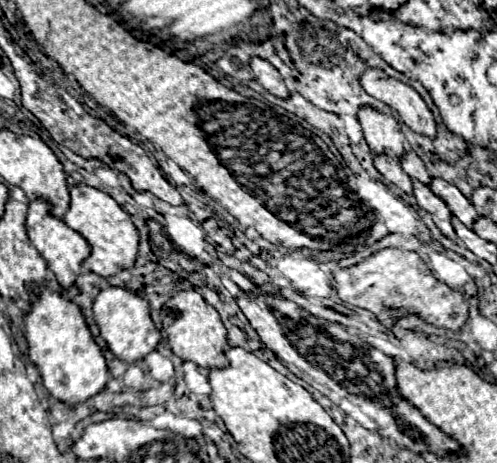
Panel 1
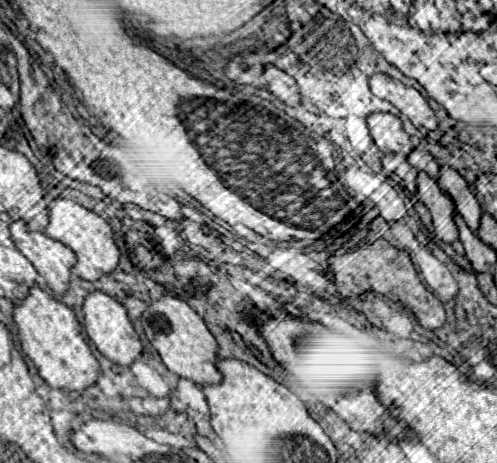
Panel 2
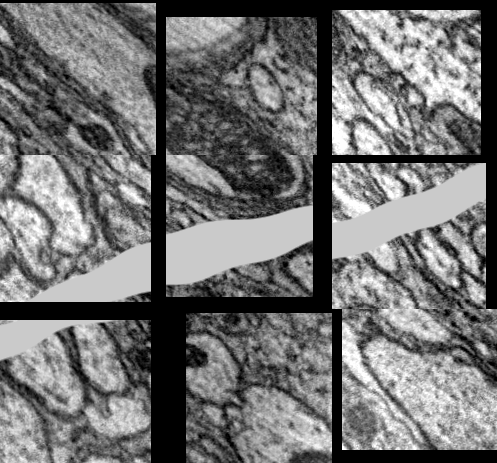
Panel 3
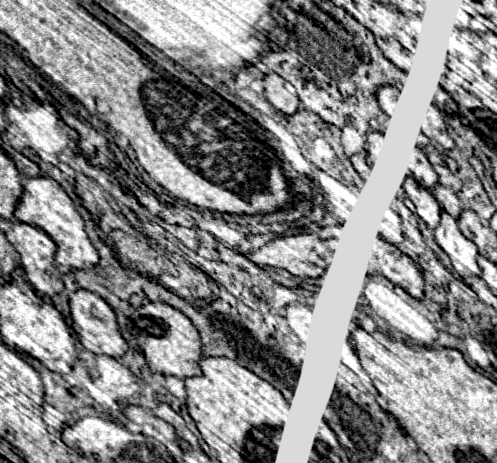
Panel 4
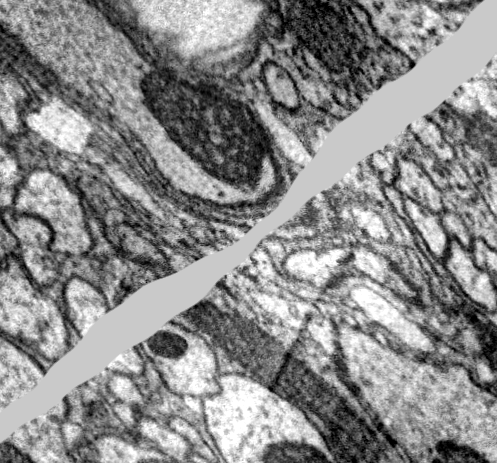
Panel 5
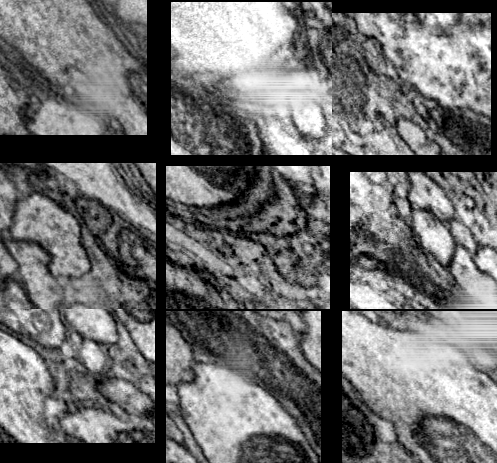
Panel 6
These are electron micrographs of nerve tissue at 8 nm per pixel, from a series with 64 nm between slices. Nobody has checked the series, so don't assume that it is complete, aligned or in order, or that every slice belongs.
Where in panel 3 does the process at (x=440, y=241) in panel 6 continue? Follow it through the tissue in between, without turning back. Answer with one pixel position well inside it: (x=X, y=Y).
(x=396, y=191)

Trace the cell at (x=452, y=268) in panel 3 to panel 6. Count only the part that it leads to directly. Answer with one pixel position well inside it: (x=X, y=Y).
(x=476, y=283)

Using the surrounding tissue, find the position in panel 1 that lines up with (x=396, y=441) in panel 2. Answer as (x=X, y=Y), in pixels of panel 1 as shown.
(x=407, y=440)

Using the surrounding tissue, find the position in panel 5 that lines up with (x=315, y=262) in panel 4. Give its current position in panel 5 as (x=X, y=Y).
(x=343, y=279)

